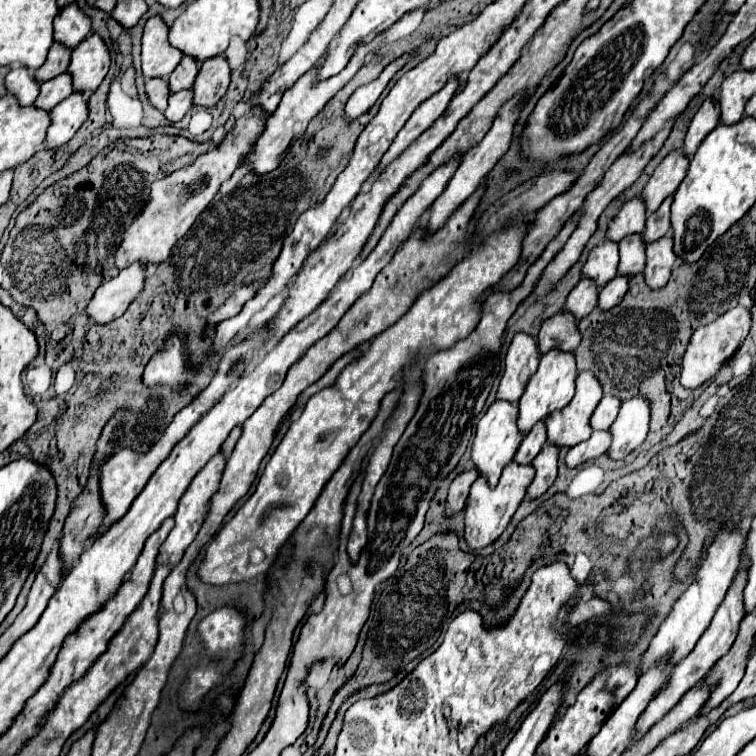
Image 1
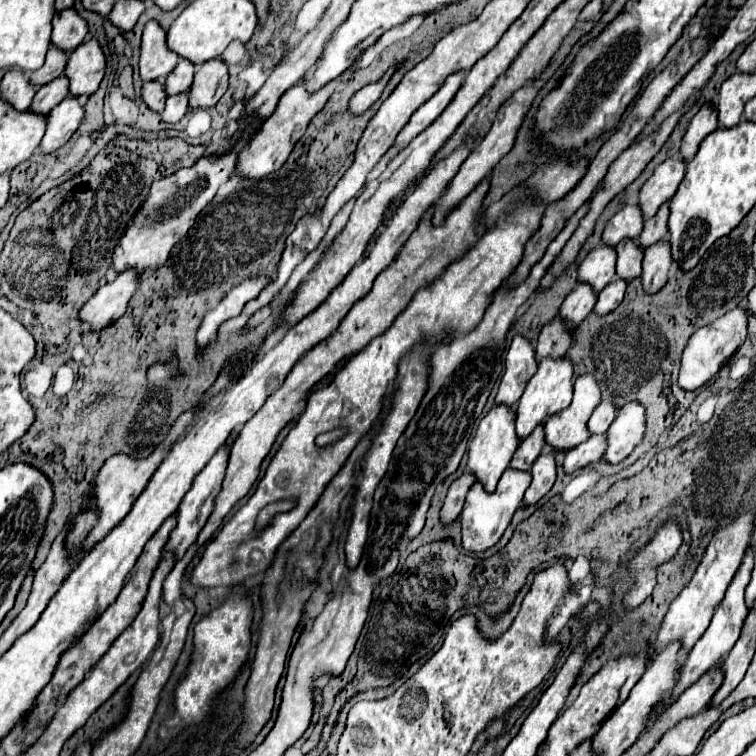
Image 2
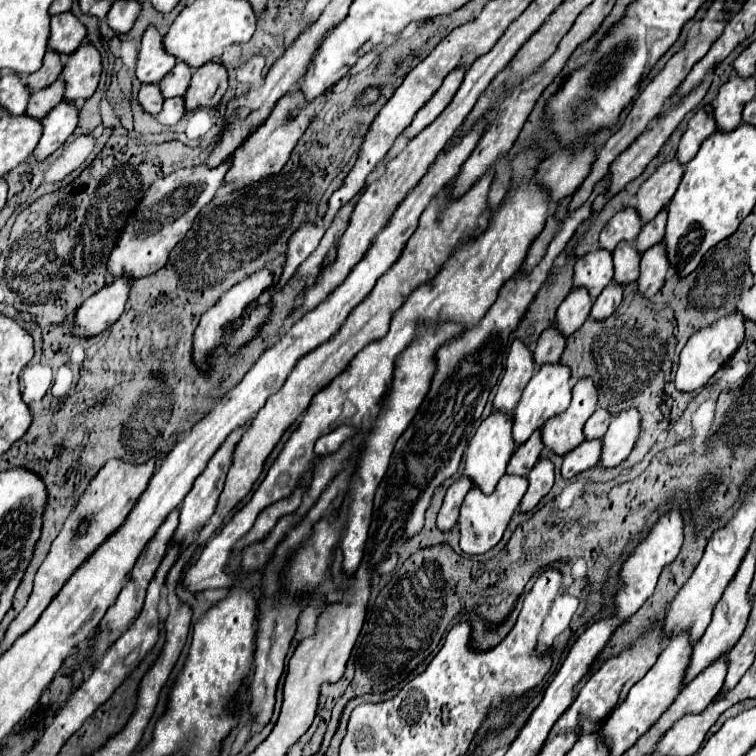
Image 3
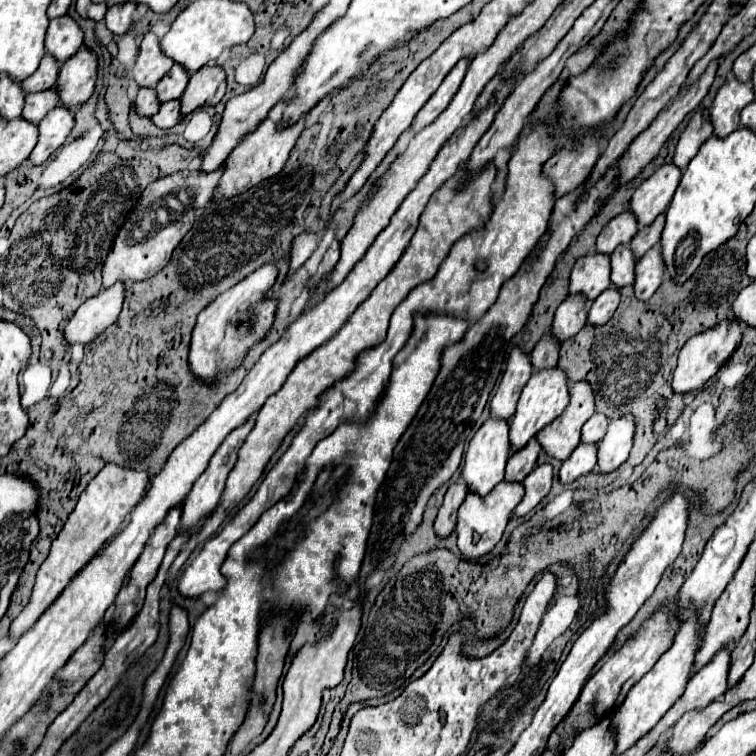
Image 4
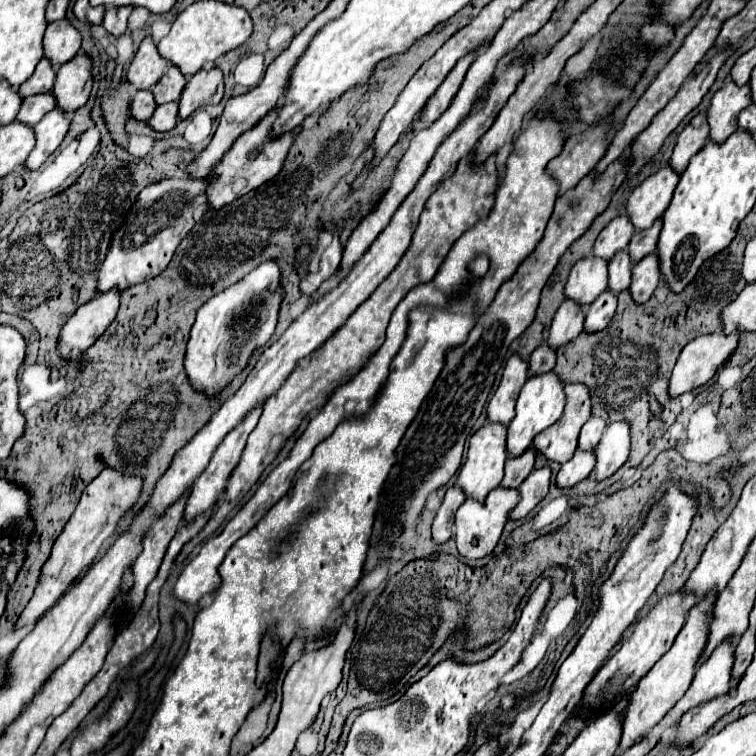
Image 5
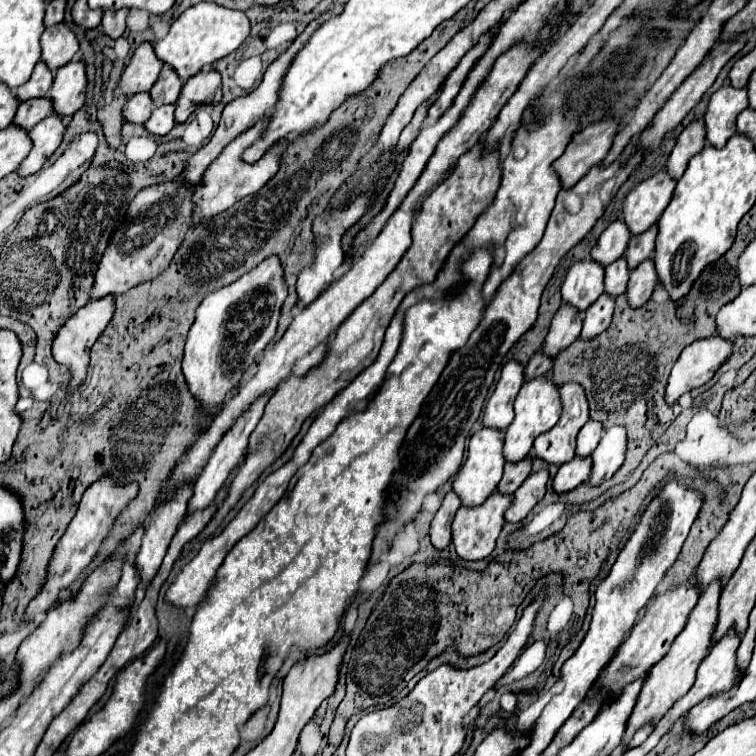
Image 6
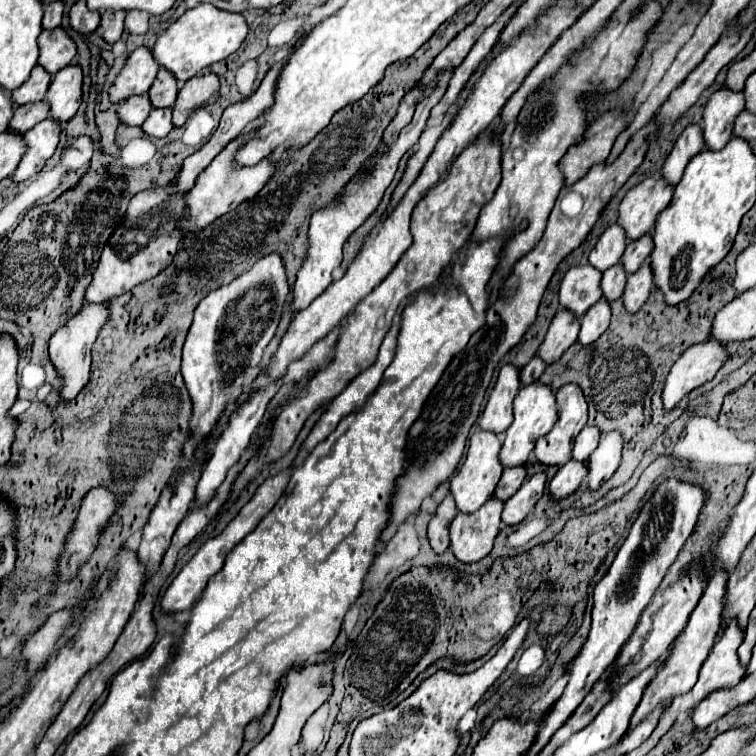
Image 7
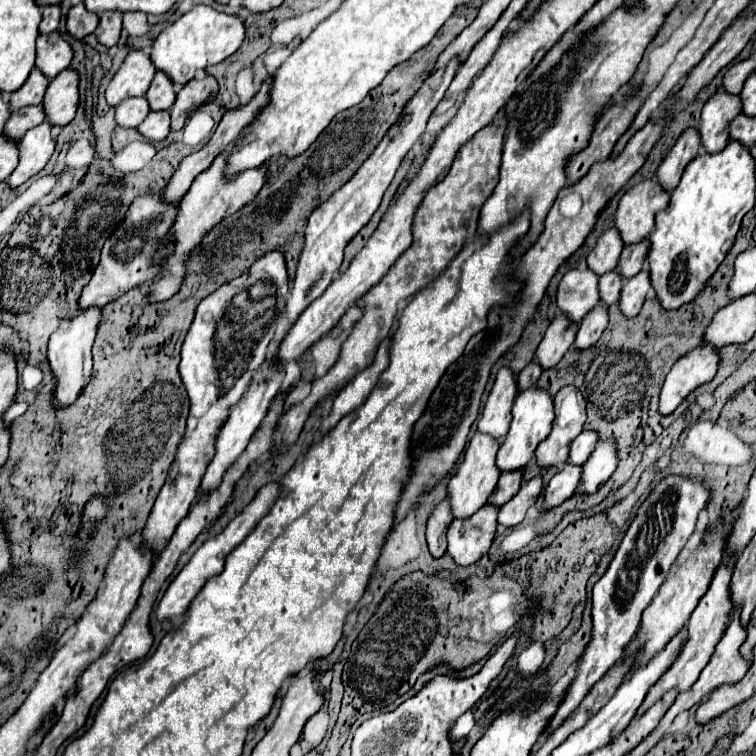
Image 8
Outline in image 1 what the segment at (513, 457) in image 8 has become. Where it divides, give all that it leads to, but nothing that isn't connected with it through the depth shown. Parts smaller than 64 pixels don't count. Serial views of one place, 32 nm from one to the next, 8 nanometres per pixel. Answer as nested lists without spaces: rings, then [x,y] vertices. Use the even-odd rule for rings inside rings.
[[[552,350],[548,354],[544,354],[540,358],[540,366],[536,370],[536,374],[530,378],[520,402],[518,402],[518,430],[522,434],[528,434],[532,430],[532,426],[538,422],[538,420],[544,420],[548,418],[552,412],[556,410],[562,410],[564,406],[570,404],[570,400],[574,398],[574,390],[576,390],[576,360],[570,352],[558,352],[558,350]]]

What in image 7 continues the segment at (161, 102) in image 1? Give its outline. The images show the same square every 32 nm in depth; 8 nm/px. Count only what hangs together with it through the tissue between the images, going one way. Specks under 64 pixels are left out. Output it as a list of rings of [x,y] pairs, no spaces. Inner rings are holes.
[[[146,94],[132,96],[118,106],[118,120],[120,124],[126,124],[126,126],[140,126],[148,118],[150,110],[152,110],[152,104]]]

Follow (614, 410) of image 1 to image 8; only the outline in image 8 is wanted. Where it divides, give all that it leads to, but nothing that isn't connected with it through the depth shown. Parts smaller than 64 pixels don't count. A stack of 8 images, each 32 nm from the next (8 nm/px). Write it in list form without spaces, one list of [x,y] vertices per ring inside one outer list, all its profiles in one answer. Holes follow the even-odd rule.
[[[584,430],[584,432],[582,432],[580,436],[576,436],[576,440],[570,444],[570,454],[568,454],[566,464],[582,466],[582,464],[588,460],[588,456],[592,454],[592,450],[596,448],[596,442],[598,442],[596,432]]]

